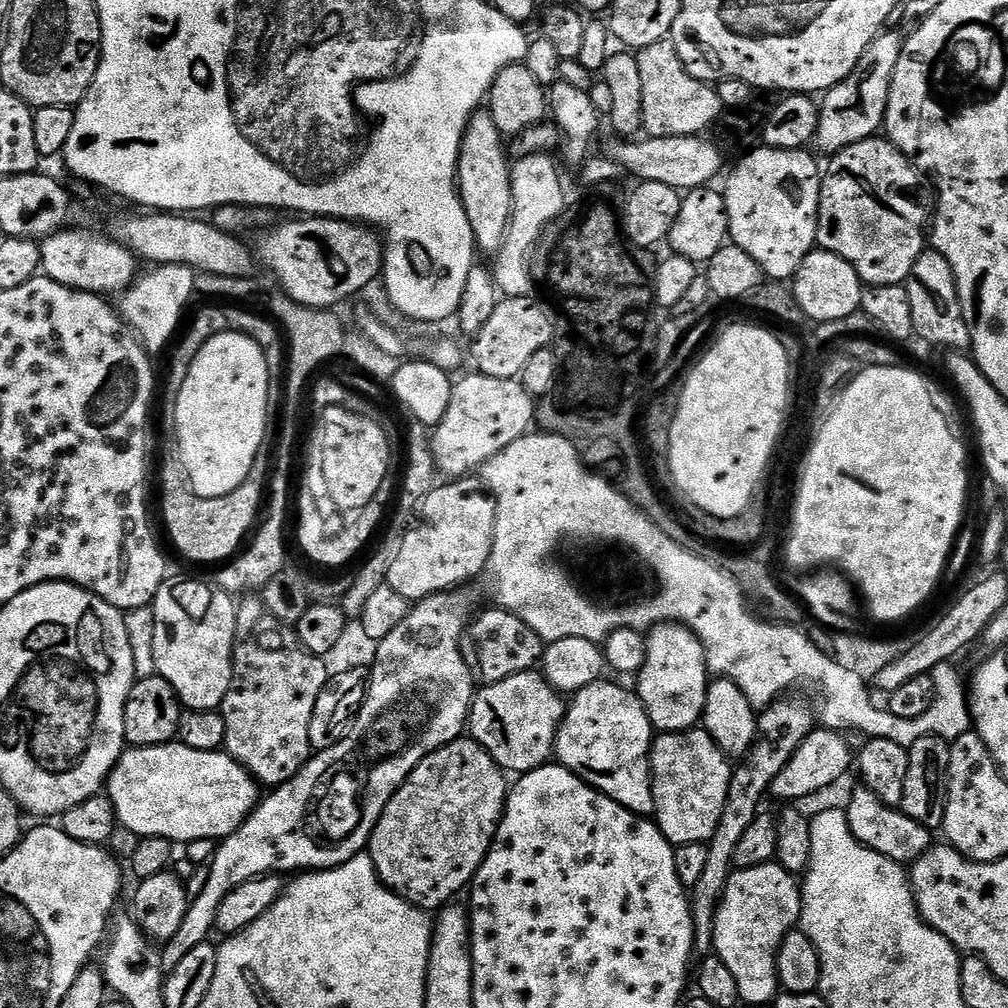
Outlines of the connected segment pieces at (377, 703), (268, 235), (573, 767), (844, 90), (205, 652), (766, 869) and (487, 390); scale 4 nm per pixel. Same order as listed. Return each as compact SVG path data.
M460 590L441 592L438 596L428 596L424 600L413 603L411 607L409 607L406 618L402 618L402 623L400 623L395 630L390 630L390 634L386 634L386 638L375 645L376 661L373 662L372 668L370 667L368 694L364 697L364 705L362 705L359 712L356 713L356 718L352 721L347 736L345 736L343 740L339 740L334 746L319 749L319 751L309 759L308 763L302 766L302 770L297 776L290 778L286 783L271 789L271 791L257 803L256 809L246 818L246 822L242 822L242 826L237 832L230 834L225 840L217 843L216 852L207 865L208 877L206 878L206 886L202 890L202 894L191 897L188 909L186 910L186 918L182 918L182 926L178 926L178 934L174 934L174 938L163 941L162 951L160 952L160 969L163 973L167 974L172 972L174 966L178 966L178 962L182 962L182 958L186 958L186 954L190 954L190 950L194 950L194 946L205 943L205 941L211 937L208 935L213 935L218 906L222 902L222 898L226 898L226 894L230 894L230 890L234 890L238 886L242 886L251 880L257 880L260 876L269 874L285 874L284 872L304 874L309 870L339 868L341 864L346 863L350 858L361 855L361 853L367 849L368 839L372 837L372 831L378 822L378 818L382 814L382 810L390 802L390 798L397 792L401 784L407 780L408 775L411 774L432 752L437 752L442 746L446 746L450 742L461 739L461 737L465 735L466 725L468 723L468 711L472 709L472 697L475 696L478 691L478 684L474 679L473 665L469 663L465 653L462 651L462 641L470 623L470 615L468 616L468 600L462 593L463 591Z
M329 216L292 218L289 224L277 223L267 229L254 244L259 263L272 271L272 276L281 284L283 295L294 302L311 308L335 309L335 304L356 296L367 284L377 283L384 267L385 241L379 231L350 220L332 220Z
M601 678L571 697L564 714L564 721L556 731L555 759L562 767L570 769L575 776L582 778L589 786L606 794L634 815L645 818L655 817L656 803L652 793L650 759L654 739L652 723L639 695L631 687L623 688L620 684L607 684L606 681L607 679Z
M891 30L881 32L874 42L870 42L866 54L862 54L858 66L854 66L846 79L823 93L815 147L820 147L827 154L835 154L863 140L873 139L883 129L890 86L903 49L902 36Z
M165 579L150 607L154 614L156 675L176 691L188 710L216 710L232 685L237 601L211 583Z
M775 862L733 871L726 882L720 905L716 907L712 947L715 955L720 956L722 962L726 962L730 974L734 974L734 982L738 982L738 994L745 1005L747 1003L771 1005L781 991L776 955L786 934L799 925L800 890L801 885L797 877Z
M479 374L471 375L461 375L459 377L461 380L457 379L453 383L450 406L446 410L442 422L435 425L430 436L432 456L436 459L436 467L443 475L445 472L448 475L445 477L448 478L457 475L456 464L460 468L479 469L490 458L494 458L494 454L506 450L506 446L510 446L510 442L529 435L531 428L528 427L531 426L532 419L538 416L538 410L536 414L536 408L532 405L535 404L534 397L525 390L519 379L503 380L502 378L490 378Z

